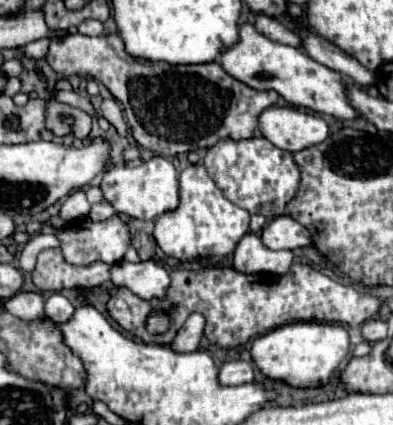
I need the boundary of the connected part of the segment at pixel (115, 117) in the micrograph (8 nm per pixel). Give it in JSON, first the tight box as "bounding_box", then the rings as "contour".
{"bounding_box":[99,98,127,134],"contour":[[[111,98],[111,100],[103,100],[103,104],[101,104],[101,108],[99,108],[99,116],[103,116],[103,118],[107,118],[115,128],[117,128],[117,132],[119,134],[127,134],[127,122],[125,122],[125,118],[123,118],[123,114],[121,114],[121,108],[119,108],[119,104]]]}

